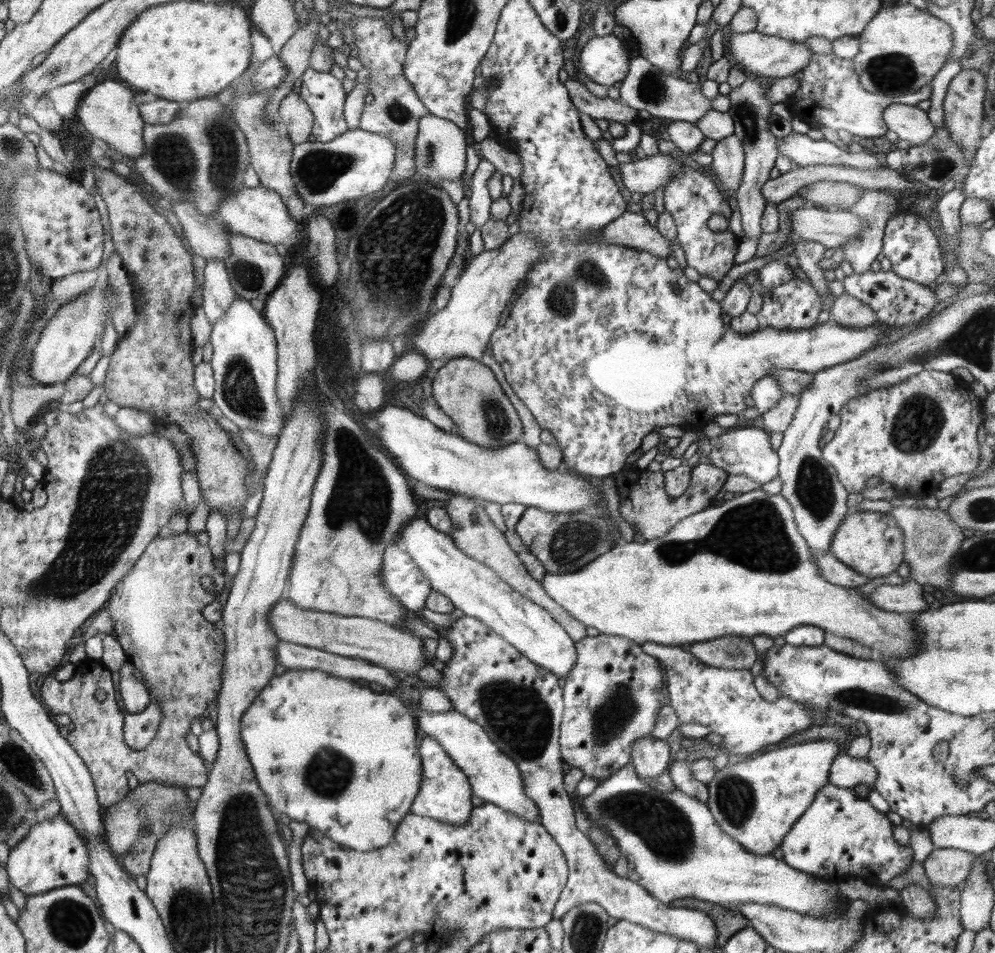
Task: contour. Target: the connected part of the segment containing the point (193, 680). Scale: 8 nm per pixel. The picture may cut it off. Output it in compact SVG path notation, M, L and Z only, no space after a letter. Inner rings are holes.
M190 534L154 538L136 560L134 567L120 579L106 604L112 617L112 636L121 643L127 660L143 674L144 685L147 686L151 698L158 701L161 706L163 717L159 730L144 750L134 750L126 746L123 737L124 715L118 703L116 704L114 700L102 700L102 702L94 700L92 680L78 680L79 666L69 680L58 681L55 676L47 677L42 684L40 696L50 714L53 717L57 714L66 714L74 724L75 729L69 732L66 739L85 762L92 775L98 802L103 807L118 803L129 794L126 772L136 776L139 784L154 781L171 787L200 788L208 780L205 762L200 758L199 753L193 752L188 747L185 736L190 732L190 722L205 717L208 702L217 700L224 670L226 644L223 630L220 625L205 620L201 613L208 603L218 600L219 593L222 592L226 582L224 573L214 567L213 559L209 546L202 546ZM203 576L211 576L218 595L202 588L200 579Z

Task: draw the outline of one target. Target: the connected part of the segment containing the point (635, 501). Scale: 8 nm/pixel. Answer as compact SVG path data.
M698 463L691 469L689 488L679 498L670 498L666 494L665 476L661 470L654 472L647 468L639 469L636 465L624 466L611 477L620 496L619 511L622 519L631 527L634 526L647 540L654 540L670 533L680 520L709 508L713 499L722 495L727 475L725 470L711 463Z

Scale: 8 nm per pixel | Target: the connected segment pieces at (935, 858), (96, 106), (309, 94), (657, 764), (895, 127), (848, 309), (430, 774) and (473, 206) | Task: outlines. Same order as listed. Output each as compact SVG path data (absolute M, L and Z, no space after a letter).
M934 848L923 862L926 876L932 885L955 887L971 875L975 857L965 850Z
M106 80L95 84L88 89L80 106L77 108L76 117L82 126L88 130L93 138L107 143L111 150L126 155L134 160L140 158L146 150L143 139L143 126L145 122L140 116L137 103L134 101L135 90L123 83Z
M308 68L302 75L300 96L314 115L312 136L314 141L334 141L349 128L343 113L346 100L342 81L328 72Z
M643 736L632 744L631 761L638 778L643 782L650 782L659 777L670 762L670 747L667 741Z
M893 102L884 109L883 119L899 140L908 141L914 147L926 144L936 132L928 112L917 106Z
M848 292L835 298L831 309L830 320L835 321L842 327L852 329L866 328L877 324L877 316L870 306L858 301L858 298L852 297Z
M426 736L420 744L423 779L420 790L411 804L410 813L453 825L467 823L474 808L471 801L473 793L468 777L460 771L460 767L456 767L455 762L435 738Z
M484 158L480 160L470 181L470 228L481 228L491 217L492 197L488 190L488 181L492 178L496 167Z

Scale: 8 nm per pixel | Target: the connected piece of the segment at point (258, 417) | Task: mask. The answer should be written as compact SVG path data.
M234 299L232 306L213 325L210 344L213 346L212 359L209 362L215 378L215 393L211 398L228 420L232 420L239 430L255 430L264 436L277 436L283 429L281 414L283 410L277 397L277 340L272 327L260 311L250 305L246 299Z

